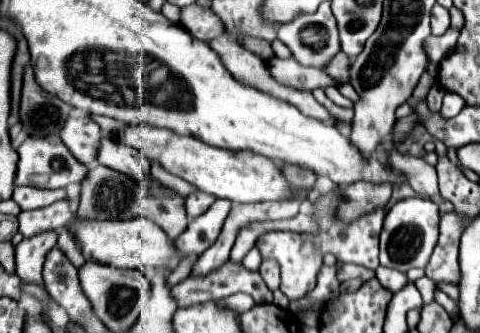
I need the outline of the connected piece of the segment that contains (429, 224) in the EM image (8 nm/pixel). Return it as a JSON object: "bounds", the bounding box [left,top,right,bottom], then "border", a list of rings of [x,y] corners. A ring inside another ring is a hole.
{"bounds":[380,197,438,273],"border":[[[408,197],[390,207],[380,235],[380,265],[406,273],[412,267],[426,267],[438,241],[438,205],[428,197]]]}

